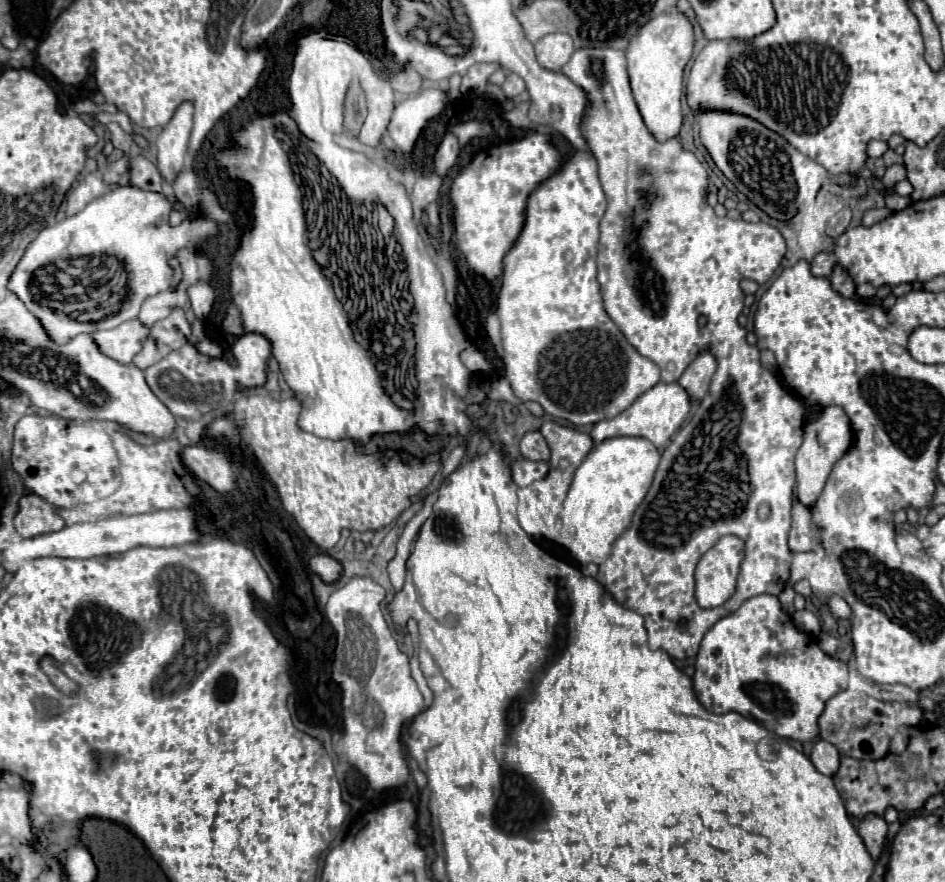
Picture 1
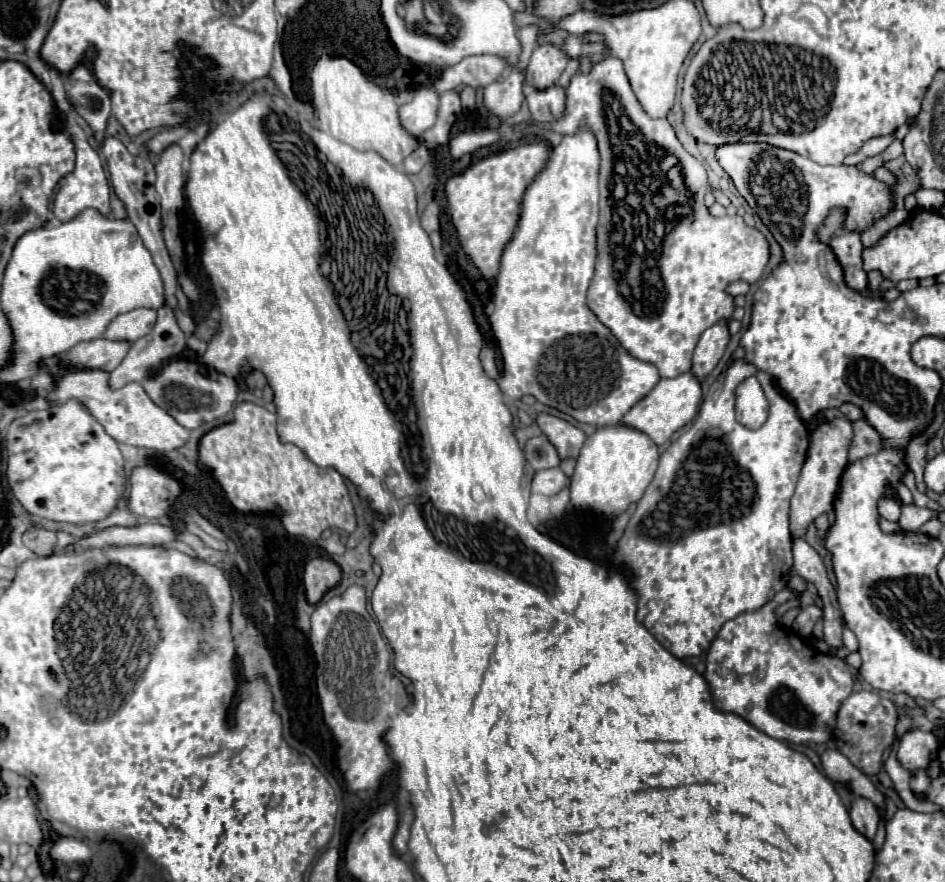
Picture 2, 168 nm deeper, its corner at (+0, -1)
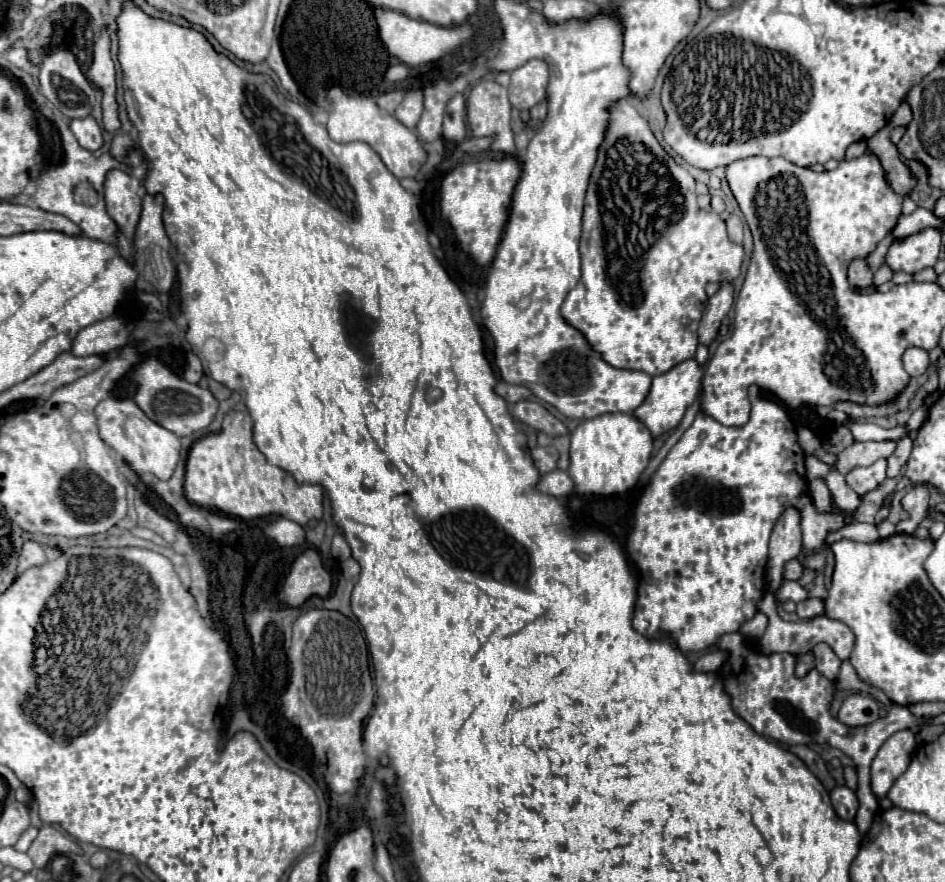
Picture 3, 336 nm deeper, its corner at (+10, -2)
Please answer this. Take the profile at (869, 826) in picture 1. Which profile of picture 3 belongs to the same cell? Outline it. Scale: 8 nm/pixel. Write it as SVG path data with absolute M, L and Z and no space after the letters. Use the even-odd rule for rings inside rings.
M838 786L830 792L830 800L832 800L832 806L836 810L836 814L846 820L846 822L854 822L856 818L856 812L858 812L858 798L856 794L848 788L848 786Z

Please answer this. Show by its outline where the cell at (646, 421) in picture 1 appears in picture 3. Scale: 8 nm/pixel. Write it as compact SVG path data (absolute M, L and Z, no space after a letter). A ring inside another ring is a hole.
M694 358L684 360L678 366L674 366L672 370L668 370L666 374L660 374L660 376L652 378L652 388L650 388L646 400L632 414L642 424L646 424L646 428L650 430L650 434L654 438L658 438L664 432L670 432L680 424L686 408L696 400L700 384L702 384L702 368L696 364Z

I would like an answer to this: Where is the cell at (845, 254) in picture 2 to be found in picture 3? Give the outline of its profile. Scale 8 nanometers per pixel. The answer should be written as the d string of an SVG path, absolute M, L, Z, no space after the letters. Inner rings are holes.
M856 258L848 266L848 282L852 288L866 288L872 284L872 272L862 258Z

